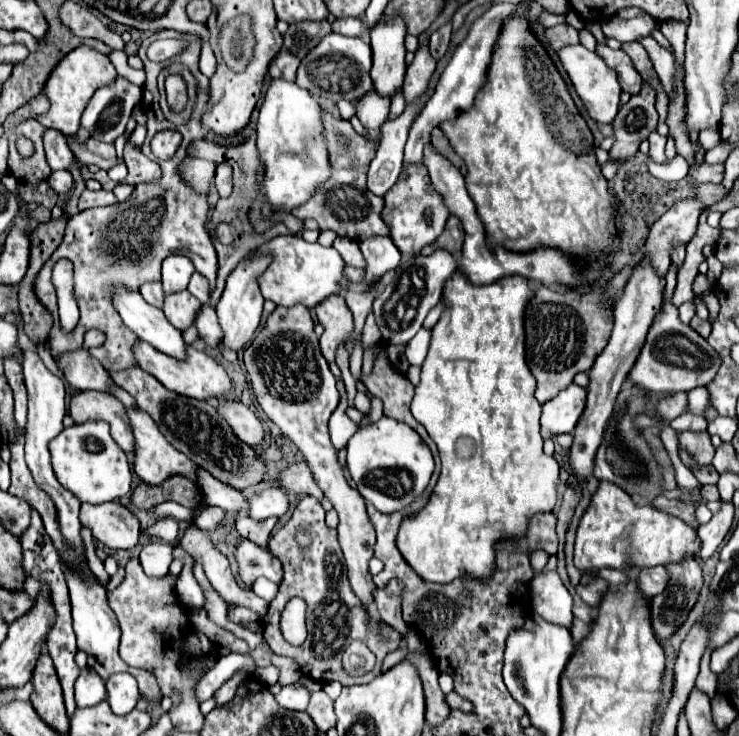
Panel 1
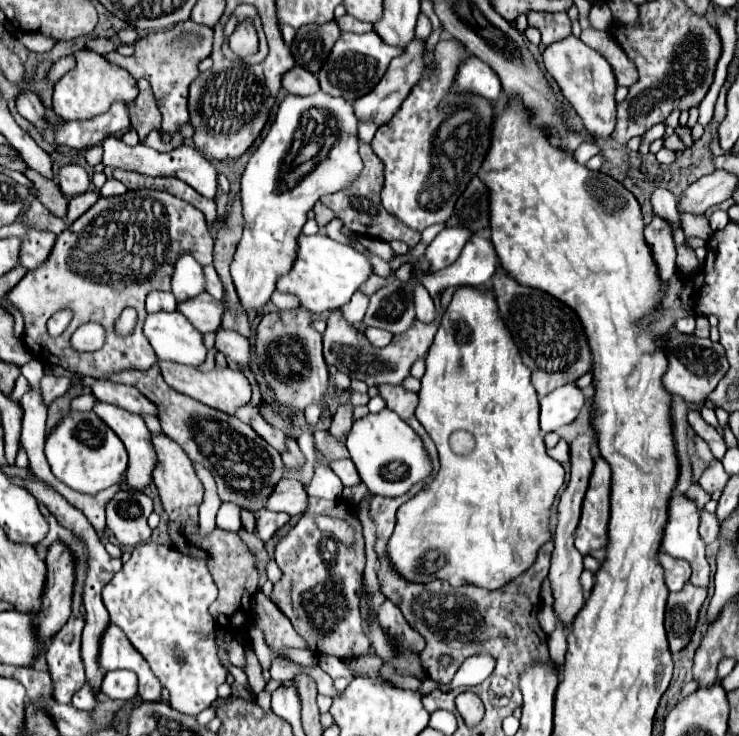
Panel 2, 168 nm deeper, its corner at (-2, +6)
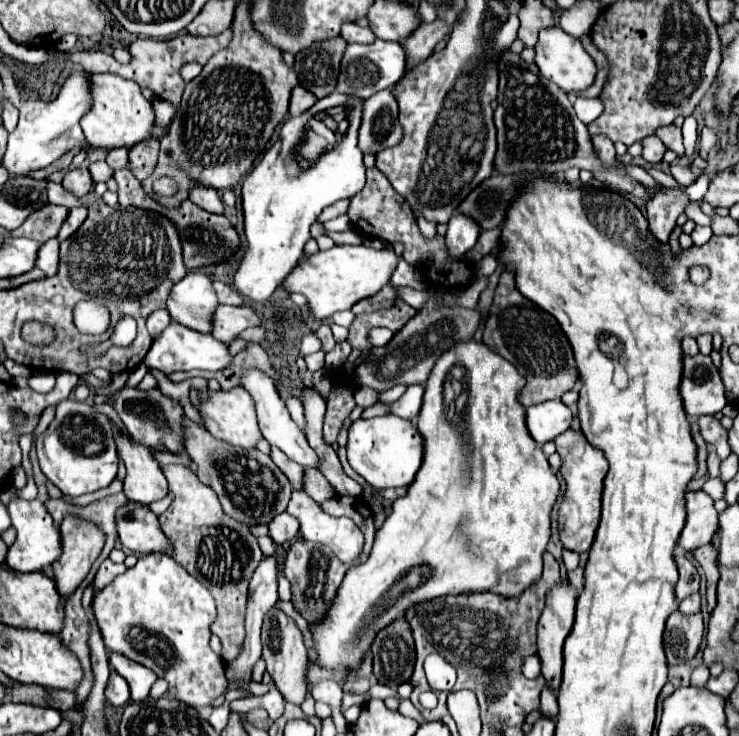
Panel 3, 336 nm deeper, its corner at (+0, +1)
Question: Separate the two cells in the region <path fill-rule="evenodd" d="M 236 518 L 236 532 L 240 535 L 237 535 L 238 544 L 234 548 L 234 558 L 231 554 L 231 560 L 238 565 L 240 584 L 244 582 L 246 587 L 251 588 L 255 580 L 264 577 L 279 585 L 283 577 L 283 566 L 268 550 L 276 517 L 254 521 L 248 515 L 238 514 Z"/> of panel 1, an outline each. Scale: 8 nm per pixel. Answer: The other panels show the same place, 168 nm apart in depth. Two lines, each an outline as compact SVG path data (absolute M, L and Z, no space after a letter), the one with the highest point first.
M238 514L236 516L236 532L238 538L249 540L254 545L262 549L269 549L269 540L273 535L273 528L277 522L276 517L268 518L264 521L254 521L248 515Z
M238 538L237 541L234 558L231 554L231 560L238 565L240 584L244 582L246 587L251 588L255 580L264 577L279 585L283 577L283 566L280 560L272 556L269 550L262 549L249 540Z

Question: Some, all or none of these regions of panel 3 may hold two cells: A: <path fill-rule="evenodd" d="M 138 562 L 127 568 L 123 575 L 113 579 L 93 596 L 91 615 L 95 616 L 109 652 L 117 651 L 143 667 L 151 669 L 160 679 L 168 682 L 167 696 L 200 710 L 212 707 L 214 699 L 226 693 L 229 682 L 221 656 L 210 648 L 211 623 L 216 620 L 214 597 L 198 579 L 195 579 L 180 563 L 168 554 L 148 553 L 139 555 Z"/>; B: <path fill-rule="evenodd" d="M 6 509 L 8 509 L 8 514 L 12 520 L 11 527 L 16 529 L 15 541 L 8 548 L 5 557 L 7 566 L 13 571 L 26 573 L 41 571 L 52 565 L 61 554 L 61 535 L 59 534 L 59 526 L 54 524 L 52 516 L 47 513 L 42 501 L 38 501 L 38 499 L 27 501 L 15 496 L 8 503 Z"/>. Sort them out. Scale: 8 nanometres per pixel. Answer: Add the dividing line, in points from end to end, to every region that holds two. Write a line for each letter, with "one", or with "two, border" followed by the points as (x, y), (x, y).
A: one
B: one

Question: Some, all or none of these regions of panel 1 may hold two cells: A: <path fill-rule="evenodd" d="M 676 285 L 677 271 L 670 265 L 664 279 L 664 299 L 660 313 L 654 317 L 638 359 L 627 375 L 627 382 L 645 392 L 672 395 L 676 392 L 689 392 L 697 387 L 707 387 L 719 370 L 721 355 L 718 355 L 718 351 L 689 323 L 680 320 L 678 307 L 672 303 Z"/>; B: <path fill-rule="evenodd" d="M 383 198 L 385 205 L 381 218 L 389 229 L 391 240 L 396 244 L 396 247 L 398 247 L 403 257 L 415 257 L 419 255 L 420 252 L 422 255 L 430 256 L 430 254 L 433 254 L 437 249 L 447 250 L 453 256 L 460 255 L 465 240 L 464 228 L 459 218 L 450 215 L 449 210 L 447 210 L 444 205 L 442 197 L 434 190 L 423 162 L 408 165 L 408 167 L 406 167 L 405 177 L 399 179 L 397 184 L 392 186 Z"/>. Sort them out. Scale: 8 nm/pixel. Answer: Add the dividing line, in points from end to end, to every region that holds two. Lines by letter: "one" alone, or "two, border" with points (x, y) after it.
A: one
B: two, border (450, 215), (437, 238), (426, 245), (421, 251)

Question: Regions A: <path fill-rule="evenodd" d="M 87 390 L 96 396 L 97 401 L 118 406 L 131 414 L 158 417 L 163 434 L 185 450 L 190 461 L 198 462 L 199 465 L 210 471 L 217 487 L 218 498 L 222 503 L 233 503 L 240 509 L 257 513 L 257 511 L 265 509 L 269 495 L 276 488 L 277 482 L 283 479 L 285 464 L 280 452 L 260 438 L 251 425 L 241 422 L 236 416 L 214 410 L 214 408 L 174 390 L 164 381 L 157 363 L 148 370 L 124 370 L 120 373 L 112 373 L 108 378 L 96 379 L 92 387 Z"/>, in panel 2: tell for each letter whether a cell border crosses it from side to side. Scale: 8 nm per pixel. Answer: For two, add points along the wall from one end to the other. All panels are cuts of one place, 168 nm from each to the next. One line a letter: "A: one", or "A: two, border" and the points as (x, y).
A: two, border (107, 378), (115, 382), (135, 385), (155, 403), (157, 416)

